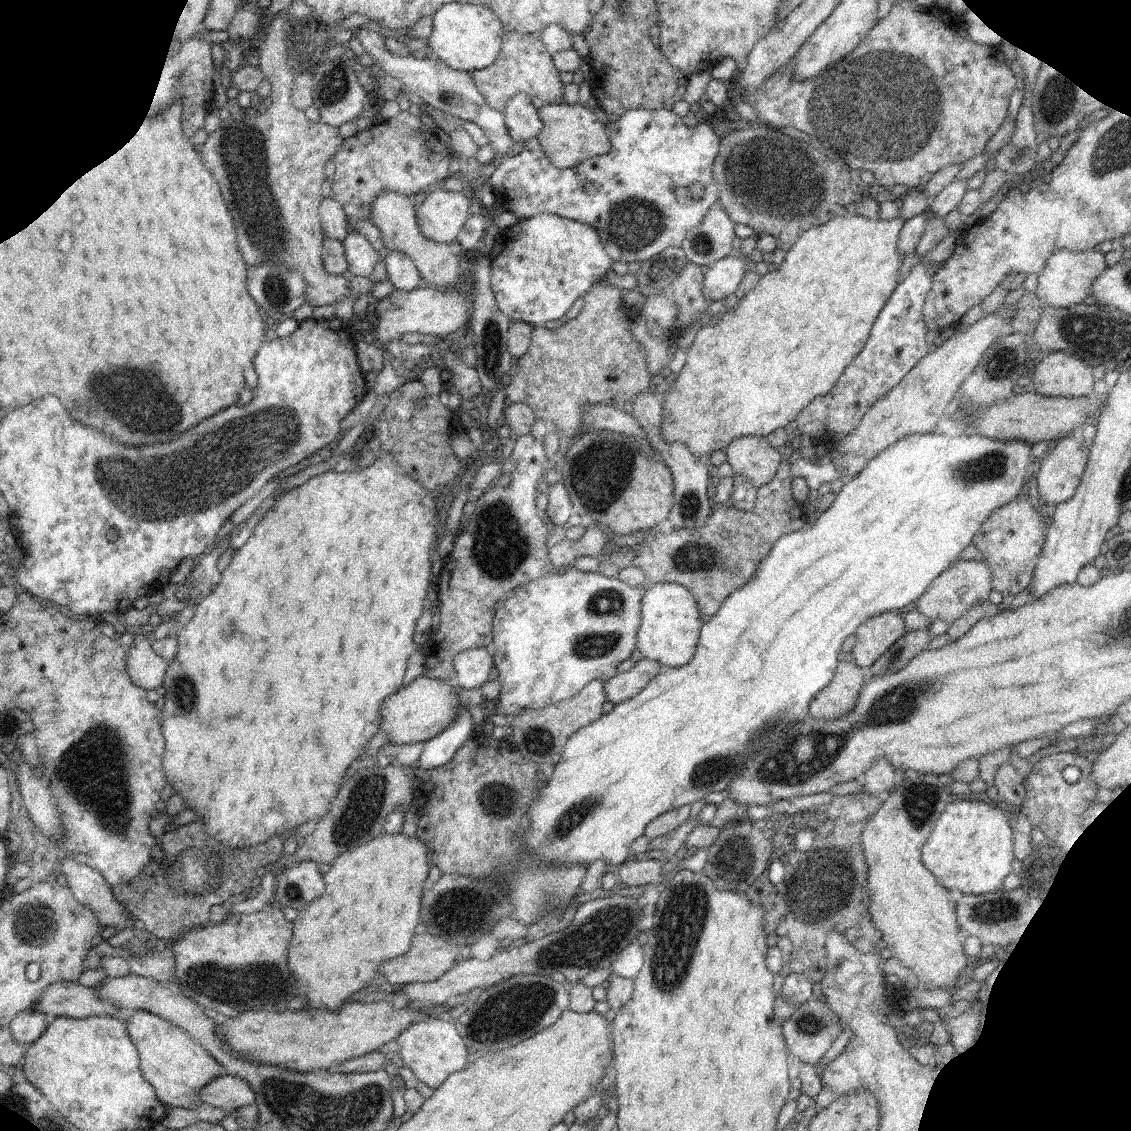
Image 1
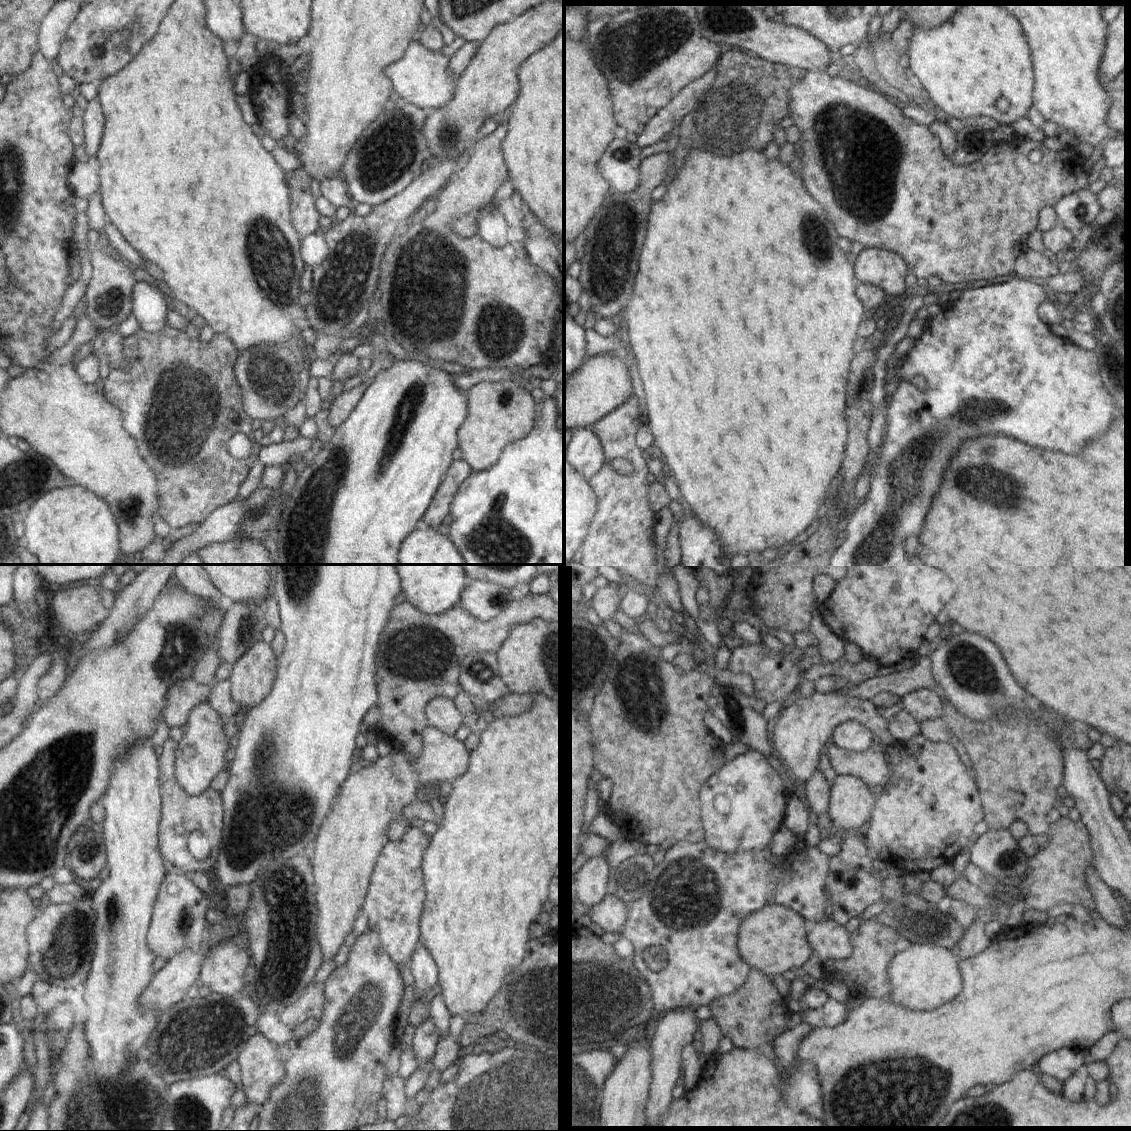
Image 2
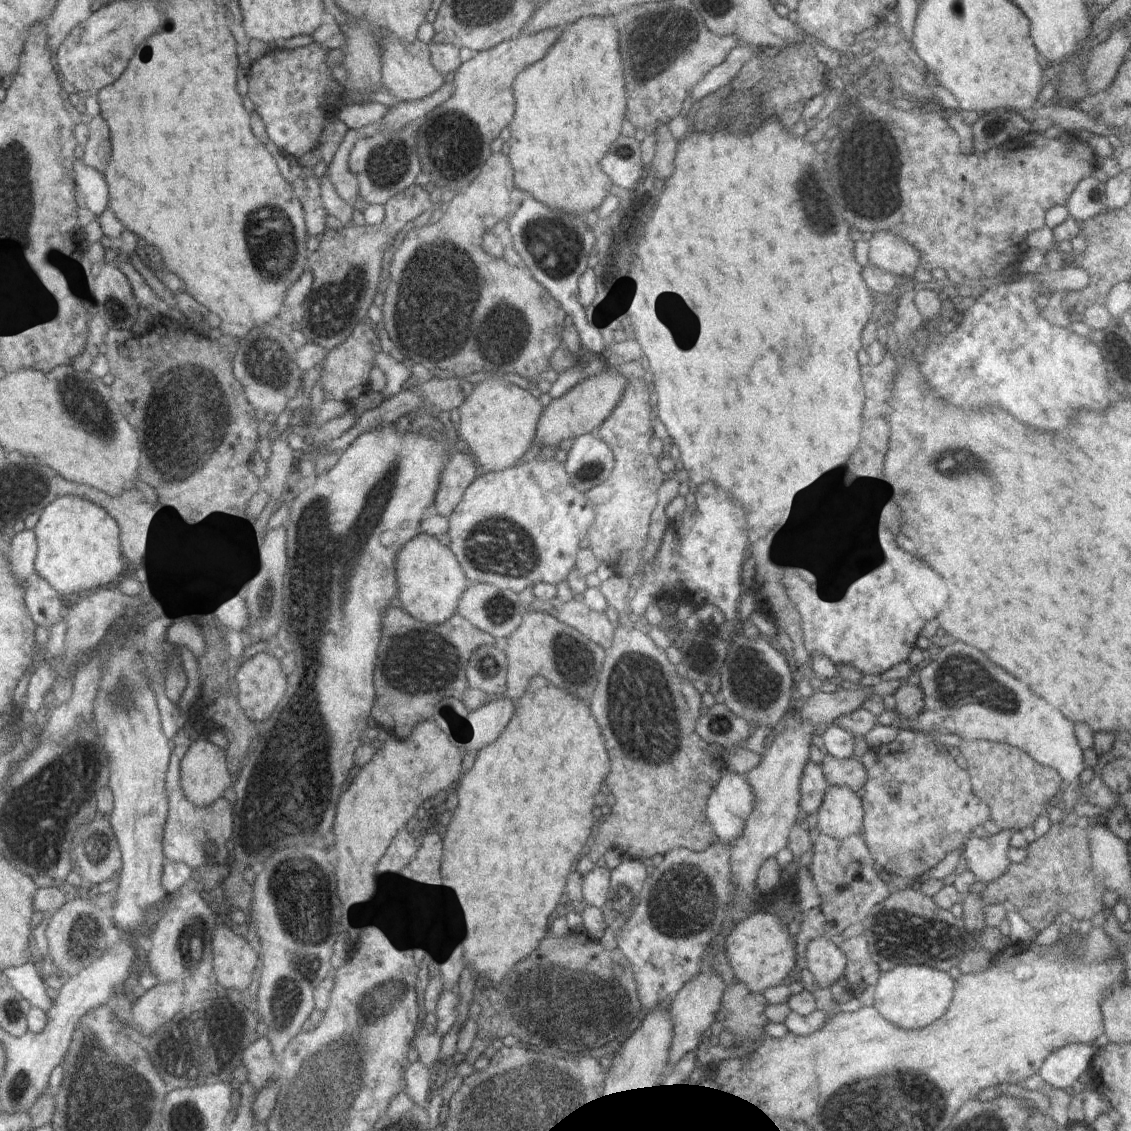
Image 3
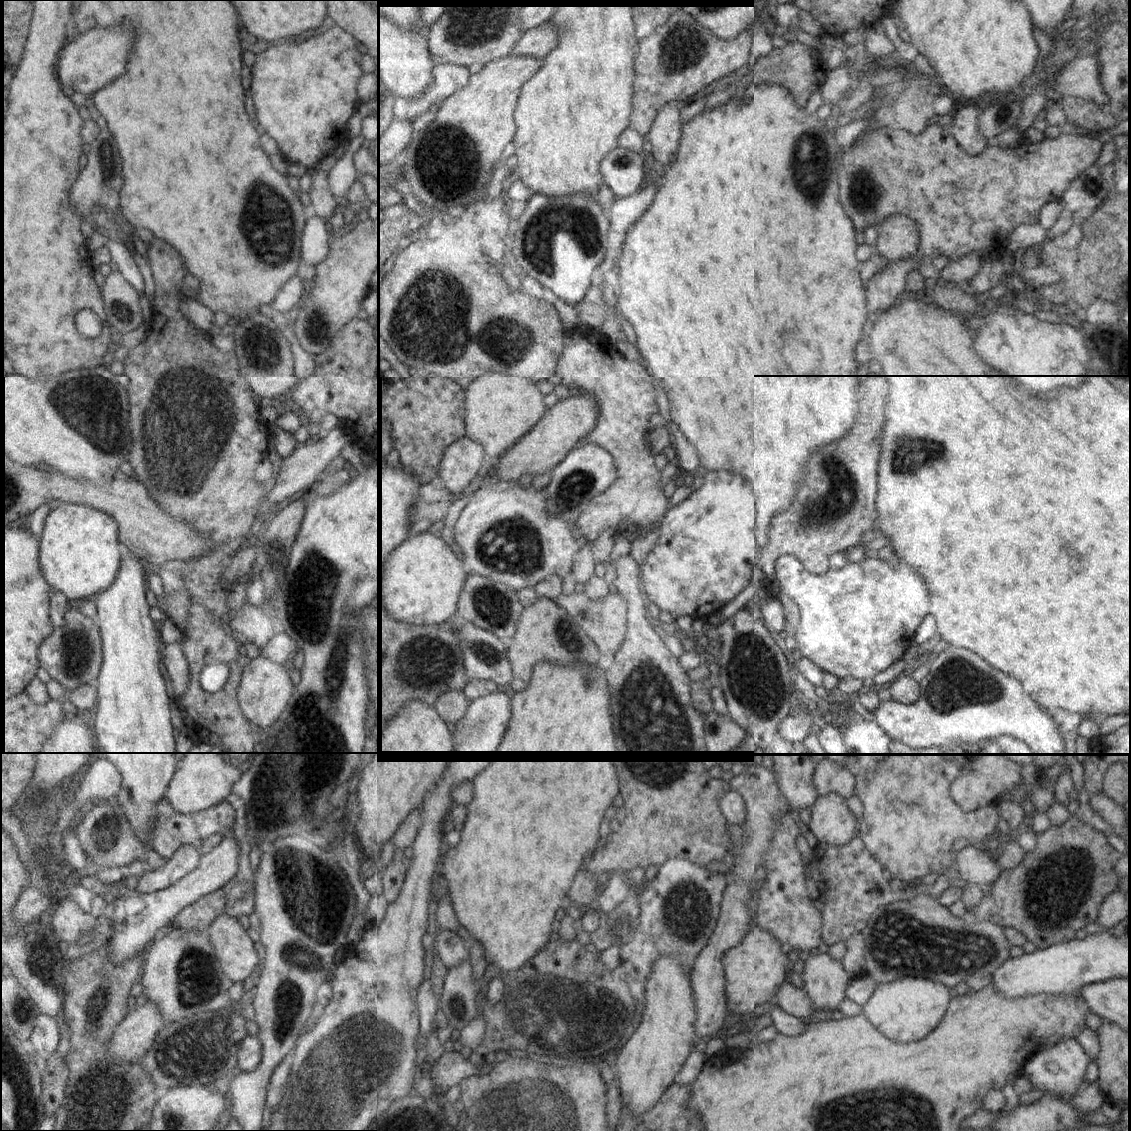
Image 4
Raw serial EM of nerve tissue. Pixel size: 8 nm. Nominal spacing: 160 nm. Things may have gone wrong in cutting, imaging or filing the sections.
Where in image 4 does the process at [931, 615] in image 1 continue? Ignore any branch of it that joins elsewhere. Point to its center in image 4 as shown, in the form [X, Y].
[204, 780]

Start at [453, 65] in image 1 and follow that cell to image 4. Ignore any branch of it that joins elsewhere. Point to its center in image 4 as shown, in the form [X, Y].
[907, 1011]

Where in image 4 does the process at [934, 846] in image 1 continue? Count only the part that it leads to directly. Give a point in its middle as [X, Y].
[80, 552]

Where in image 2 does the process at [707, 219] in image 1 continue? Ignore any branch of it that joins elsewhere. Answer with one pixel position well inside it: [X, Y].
[611, 915]

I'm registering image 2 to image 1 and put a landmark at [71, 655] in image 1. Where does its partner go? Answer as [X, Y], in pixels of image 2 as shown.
[940, 245]

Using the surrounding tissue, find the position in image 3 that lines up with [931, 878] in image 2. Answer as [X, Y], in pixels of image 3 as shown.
[925, 883]

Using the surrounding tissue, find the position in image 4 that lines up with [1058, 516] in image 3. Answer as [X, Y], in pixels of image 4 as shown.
[1056, 515]

